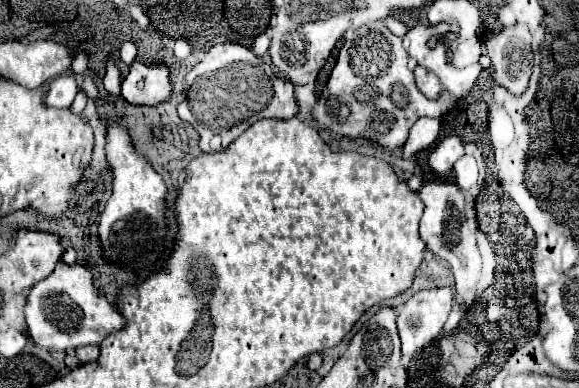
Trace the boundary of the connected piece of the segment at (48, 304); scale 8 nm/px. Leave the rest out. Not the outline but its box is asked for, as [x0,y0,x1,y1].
[23,261,123,351]

